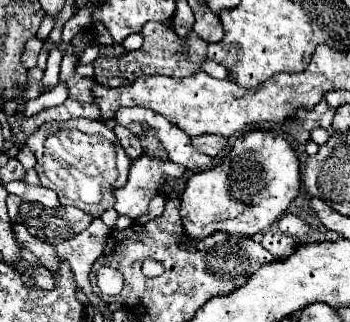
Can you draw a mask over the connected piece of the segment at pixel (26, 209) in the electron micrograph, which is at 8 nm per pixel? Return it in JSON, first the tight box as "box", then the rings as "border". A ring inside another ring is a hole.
{"box":[19,202,91,244],"border":[[[23,202],[19,208],[23,226],[43,242],[61,244],[63,240],[73,238],[81,230],[91,224],[91,216],[73,206],[59,206],[47,208],[41,204],[27,204]]]}

